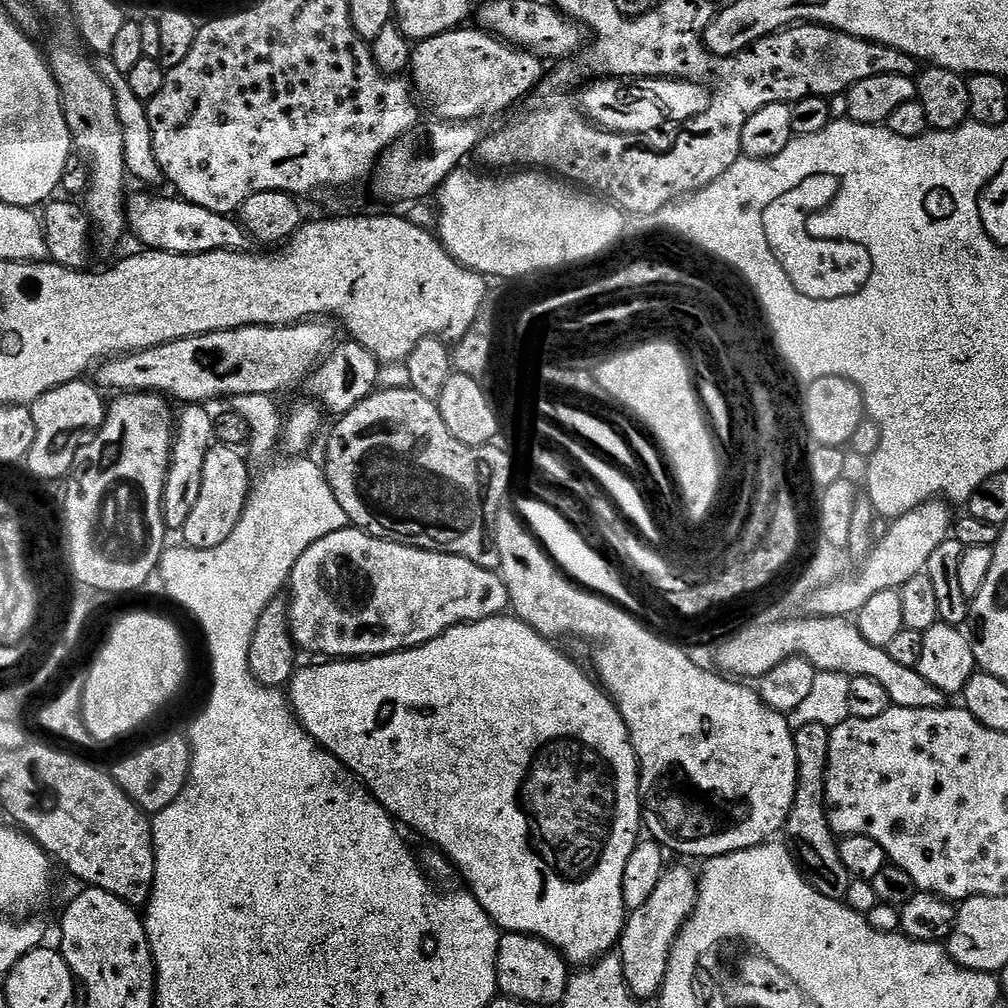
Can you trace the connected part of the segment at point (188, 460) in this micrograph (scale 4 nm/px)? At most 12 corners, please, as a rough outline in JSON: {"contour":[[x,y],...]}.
{"contour":[[203,403],[179,409],[164,526],[182,530],[217,439]]}

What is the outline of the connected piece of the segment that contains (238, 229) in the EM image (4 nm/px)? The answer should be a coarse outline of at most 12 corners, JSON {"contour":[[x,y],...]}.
{"contour":[[136,192],[126,224],[143,247],[243,252],[239,219]]}

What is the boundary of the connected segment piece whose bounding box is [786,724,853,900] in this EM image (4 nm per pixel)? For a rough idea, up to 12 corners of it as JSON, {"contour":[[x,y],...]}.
{"contour":[[826,725],[795,729],[787,843],[808,881],[844,900],[853,877],[824,806]]}

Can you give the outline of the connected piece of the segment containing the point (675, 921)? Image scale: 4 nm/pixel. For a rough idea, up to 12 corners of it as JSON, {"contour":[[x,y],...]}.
{"contour":[[665,867],[627,913],[618,955],[637,1000],[655,1001],[696,908],[697,873]]}

